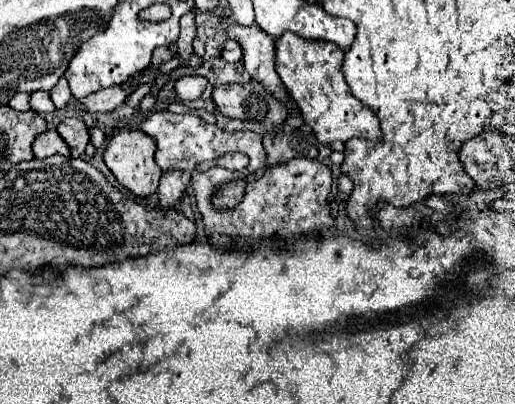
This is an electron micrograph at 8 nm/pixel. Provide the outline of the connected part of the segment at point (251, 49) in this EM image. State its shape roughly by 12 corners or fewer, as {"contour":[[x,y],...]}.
{"contour":[[260,27],[228,29],[244,49],[244,69],[278,99],[298,107],[276,75],[274,41]]}

